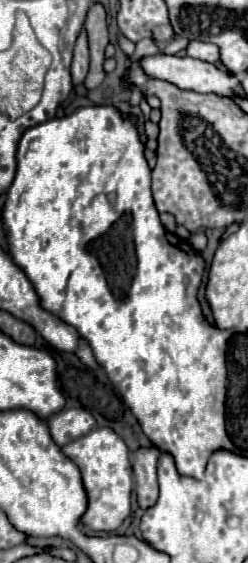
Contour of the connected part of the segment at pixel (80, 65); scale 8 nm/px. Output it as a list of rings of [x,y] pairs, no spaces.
[[[81,30],[77,42],[75,42],[75,52],[73,52],[73,66],[71,66],[71,78],[73,84],[83,84],[85,76],[89,70],[89,50],[87,50],[87,34]]]

